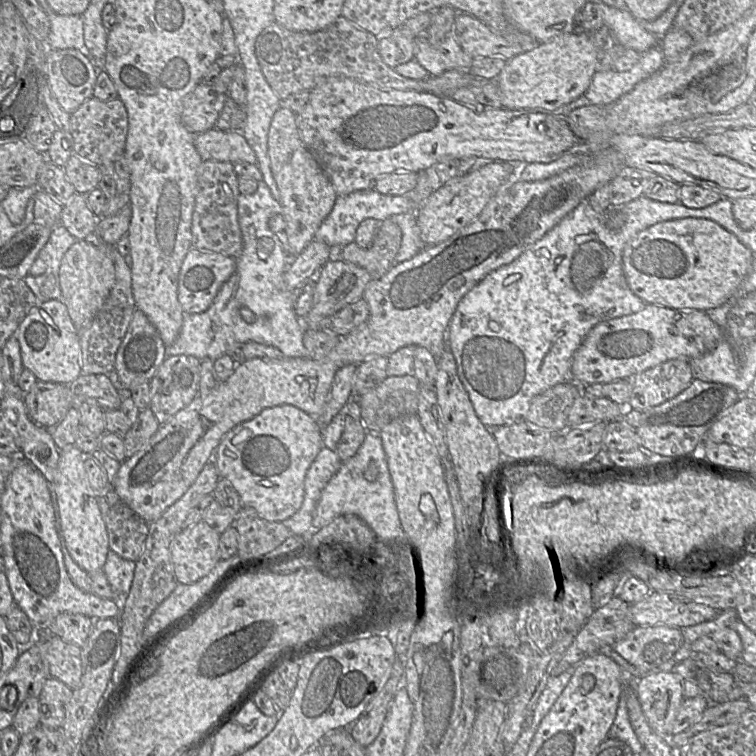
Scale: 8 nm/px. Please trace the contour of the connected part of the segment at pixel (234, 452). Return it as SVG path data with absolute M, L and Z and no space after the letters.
M279 405L262 410L229 432L218 445L214 458L220 478L229 480L240 496L242 506L254 509L269 522L283 522L292 517L304 500L304 481L307 470L323 447L322 427L316 417L293 405Z

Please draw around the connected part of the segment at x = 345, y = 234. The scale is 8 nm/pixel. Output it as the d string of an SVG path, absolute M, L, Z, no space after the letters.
M373 188L338 195L331 212L316 230L314 239L339 249L355 241L357 227L364 219L373 218L381 222L392 215L406 212L414 212L414 203L409 195L385 195Z

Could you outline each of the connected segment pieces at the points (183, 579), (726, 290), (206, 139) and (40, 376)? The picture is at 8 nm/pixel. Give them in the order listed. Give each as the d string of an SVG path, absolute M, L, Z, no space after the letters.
M201 521L181 530L170 544L170 558L178 584L192 584L208 575L221 560L220 534Z
M689 217L660 222L640 232L624 248L622 262L630 290L647 304L707 311L734 296L751 270L753 257L747 246L718 223Z
M214 127L196 134L194 144L202 160L257 164L255 152L240 131Z
M61 301L38 303L19 322L14 336L20 344L23 367L30 370L38 381L69 385L82 374L79 335Z

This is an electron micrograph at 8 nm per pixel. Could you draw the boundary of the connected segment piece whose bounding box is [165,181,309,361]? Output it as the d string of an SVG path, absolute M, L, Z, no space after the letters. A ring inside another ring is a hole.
M264 181L258 182L256 192L250 195L240 194L238 197L238 223L242 233L243 248L236 258L236 271L221 286L212 305L204 312L187 314L183 312L183 323L176 341L166 347L166 357L174 355L191 355L199 360L215 361L226 354L235 344L257 342L278 348L287 358L308 358L309 352L303 344L304 325L298 318L293 307L293 289L290 289L284 279L285 271L290 263L290 257L284 250L281 241L268 225L270 217L282 215L281 204L273 197ZM247 307L255 315L255 322L247 323L240 315L240 308Z

